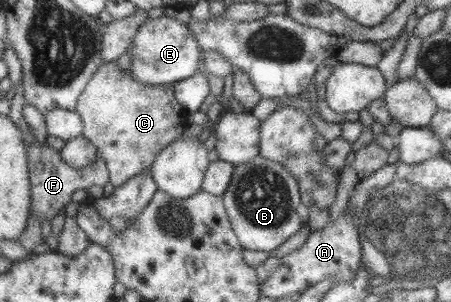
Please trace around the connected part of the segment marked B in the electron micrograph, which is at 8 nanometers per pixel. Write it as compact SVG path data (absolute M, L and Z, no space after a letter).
M255 157L249 163L234 165L224 205L229 225L236 233L243 250L273 251L287 241L303 225L296 207L299 205L297 181L280 162Z

